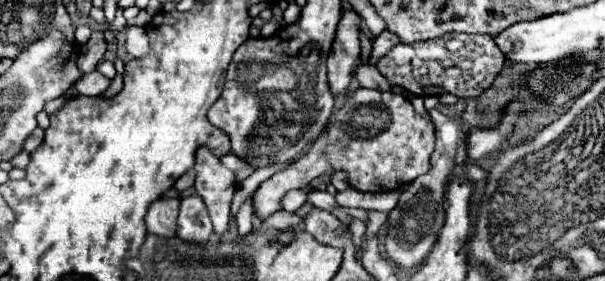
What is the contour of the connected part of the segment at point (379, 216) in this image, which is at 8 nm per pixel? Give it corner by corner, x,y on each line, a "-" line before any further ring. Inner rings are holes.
366,211
366,215
368,215
368,219
366,219
366,233
364,233
362,241
370,241
372,237
376,237
376,233
380,231
380,227
386,221
386,213
380,213
380,211

